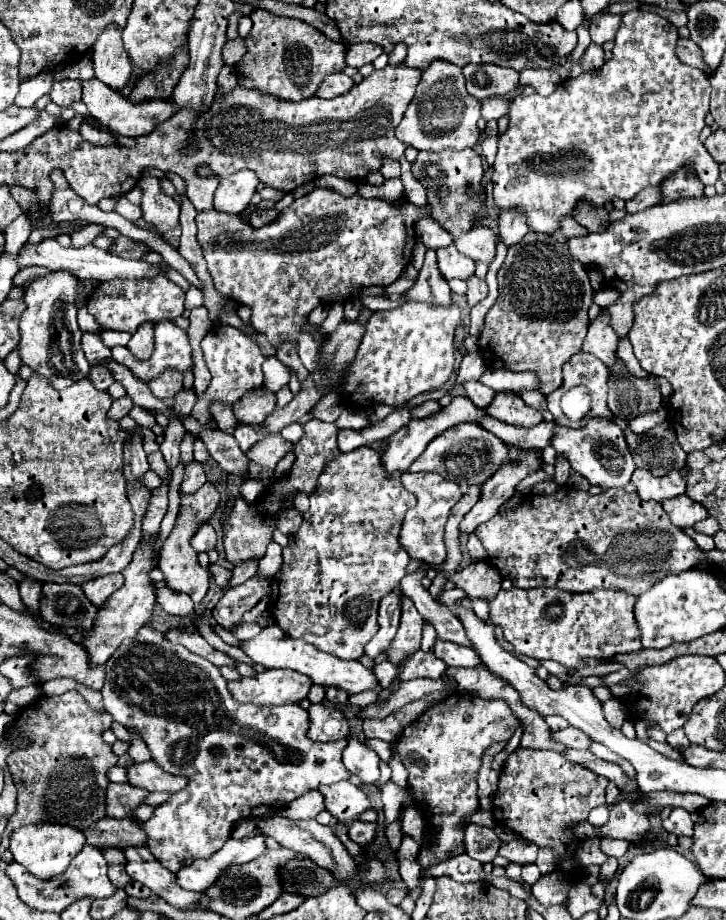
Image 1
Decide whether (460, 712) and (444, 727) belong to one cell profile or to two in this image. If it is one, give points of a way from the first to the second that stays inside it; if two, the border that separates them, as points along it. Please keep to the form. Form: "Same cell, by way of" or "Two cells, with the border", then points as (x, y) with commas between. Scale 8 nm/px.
Same cell, by way of (451, 721)

